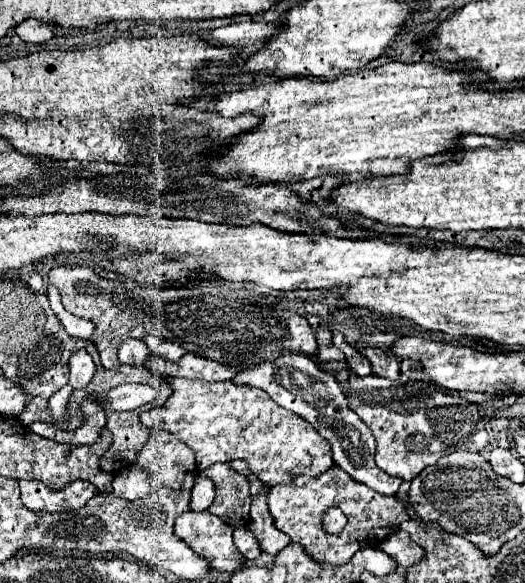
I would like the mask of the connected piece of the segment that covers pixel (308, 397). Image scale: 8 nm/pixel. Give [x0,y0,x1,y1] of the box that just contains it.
[233,353,403,497]

